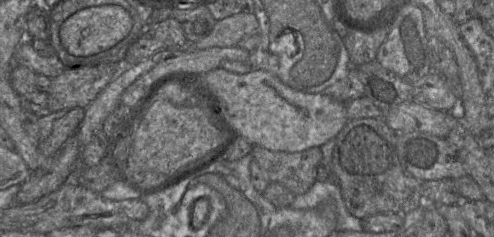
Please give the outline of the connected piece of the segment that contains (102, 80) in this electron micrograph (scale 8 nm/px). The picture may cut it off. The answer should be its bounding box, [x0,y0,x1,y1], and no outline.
[48,66,121,112]

